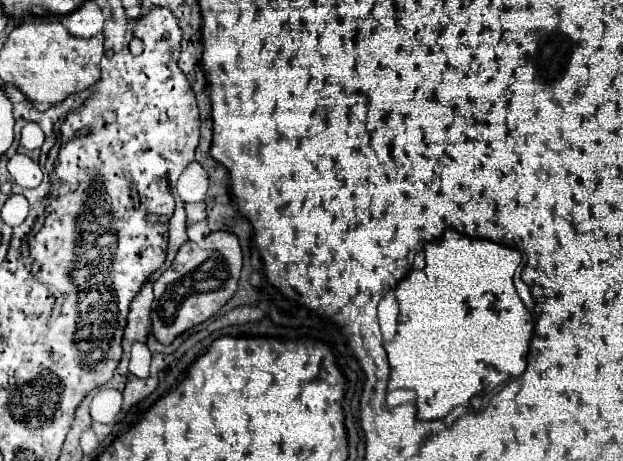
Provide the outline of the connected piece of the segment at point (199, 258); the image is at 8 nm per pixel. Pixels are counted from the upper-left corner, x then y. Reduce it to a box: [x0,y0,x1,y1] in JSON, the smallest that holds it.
[151,232,241,346]

